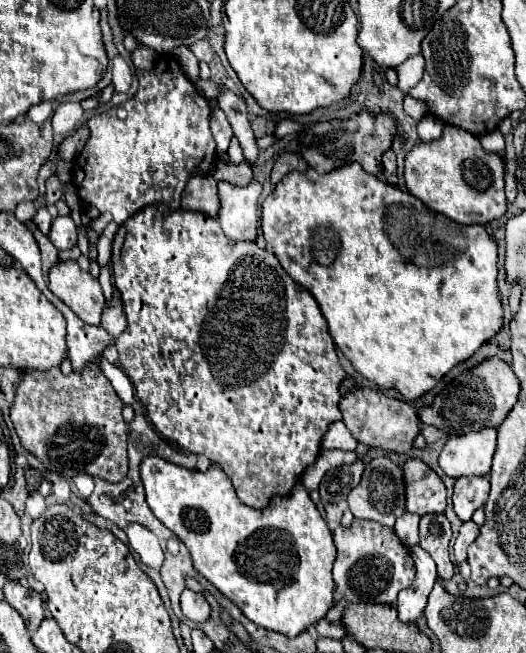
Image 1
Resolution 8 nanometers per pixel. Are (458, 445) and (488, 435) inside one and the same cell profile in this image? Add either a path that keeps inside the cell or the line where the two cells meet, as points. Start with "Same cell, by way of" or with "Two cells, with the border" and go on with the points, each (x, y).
Same cell, by way of (473, 442)

